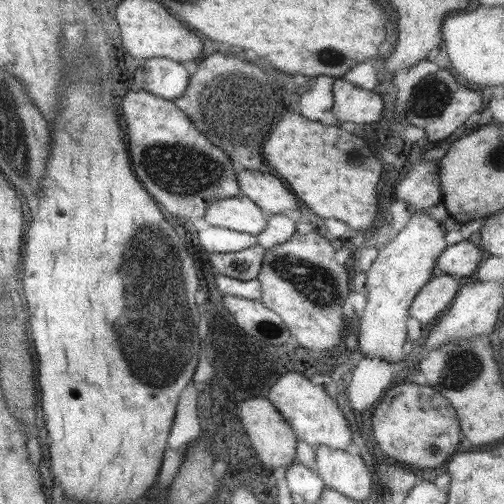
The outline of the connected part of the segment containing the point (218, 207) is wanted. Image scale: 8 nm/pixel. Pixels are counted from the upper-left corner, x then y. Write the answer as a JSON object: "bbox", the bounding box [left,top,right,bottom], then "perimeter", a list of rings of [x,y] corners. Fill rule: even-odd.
{"bbox":[203,194,268,235],"perimeter":[[[242,194],[240,197],[220,198],[210,202],[203,218],[211,226],[257,235],[266,229],[267,216],[268,213]]]}

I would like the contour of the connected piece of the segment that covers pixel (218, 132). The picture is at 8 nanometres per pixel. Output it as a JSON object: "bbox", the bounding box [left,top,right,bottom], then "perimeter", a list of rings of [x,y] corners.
{"bbox":[172,52,276,168],"perimeter":[[[222,52],[213,53],[200,59],[188,89],[172,101],[190,117],[198,131],[228,153],[238,168],[262,168],[262,144],[276,118],[276,94],[268,82],[268,76],[256,64],[226,56]]]}

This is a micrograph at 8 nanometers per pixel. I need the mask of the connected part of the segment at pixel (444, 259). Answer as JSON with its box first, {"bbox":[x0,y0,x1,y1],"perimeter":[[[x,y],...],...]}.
{"bbox":[437,239,483,276],"perimeter":[[[467,239],[448,245],[437,260],[437,272],[455,276],[472,276],[482,262],[483,249]]]}

